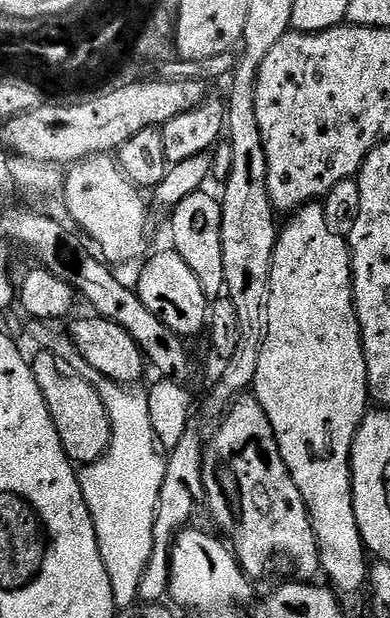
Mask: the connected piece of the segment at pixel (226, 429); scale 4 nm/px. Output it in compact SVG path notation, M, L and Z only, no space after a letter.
M241 397L224 412L221 421L217 427L217 436L205 443L203 457L204 502L209 503L209 511L217 522L216 530L222 536L229 535L228 546L250 580L263 578L272 569L273 563L279 562L290 563L297 574L294 576L305 581L312 580L313 574L321 571L313 523L309 520L307 505L299 489L295 489L295 481L291 481L291 473L279 453L279 445L267 421L267 413L263 413L256 397Z

